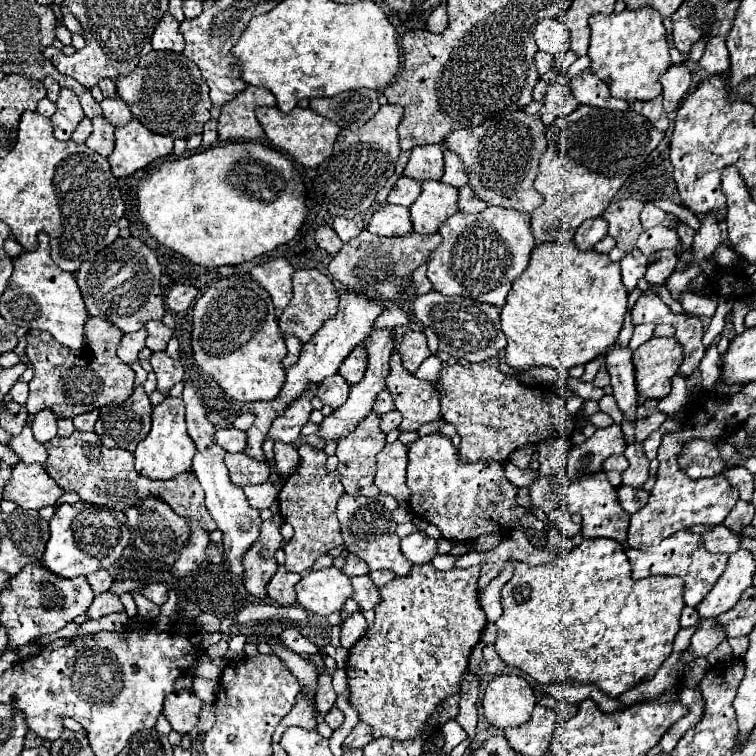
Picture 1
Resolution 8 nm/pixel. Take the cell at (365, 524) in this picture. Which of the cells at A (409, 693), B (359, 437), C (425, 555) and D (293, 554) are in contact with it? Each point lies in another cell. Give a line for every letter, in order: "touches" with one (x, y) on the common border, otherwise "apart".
A: touches (406, 574)
B: touches (359, 495)
C: touches (403, 553)
D: touches (337, 518)

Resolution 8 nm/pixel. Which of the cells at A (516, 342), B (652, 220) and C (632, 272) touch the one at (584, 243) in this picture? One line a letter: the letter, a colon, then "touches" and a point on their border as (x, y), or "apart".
A: touches (581, 250)
B: apart
C: apart

